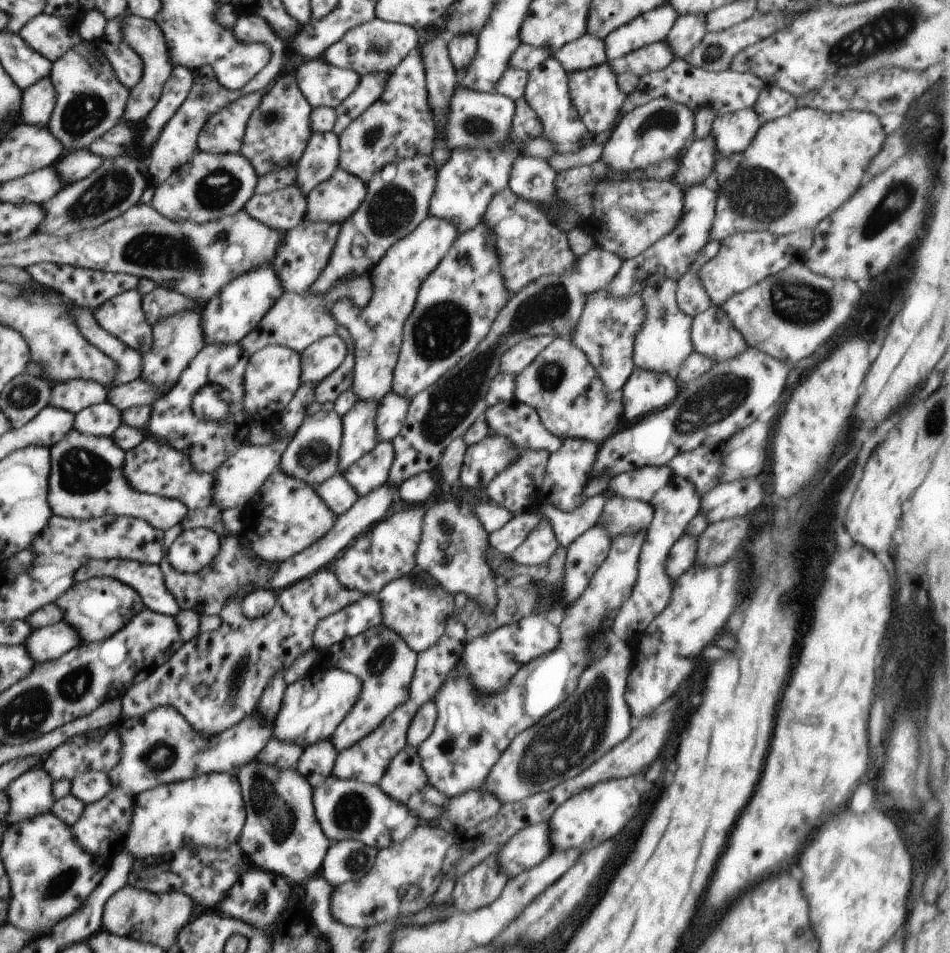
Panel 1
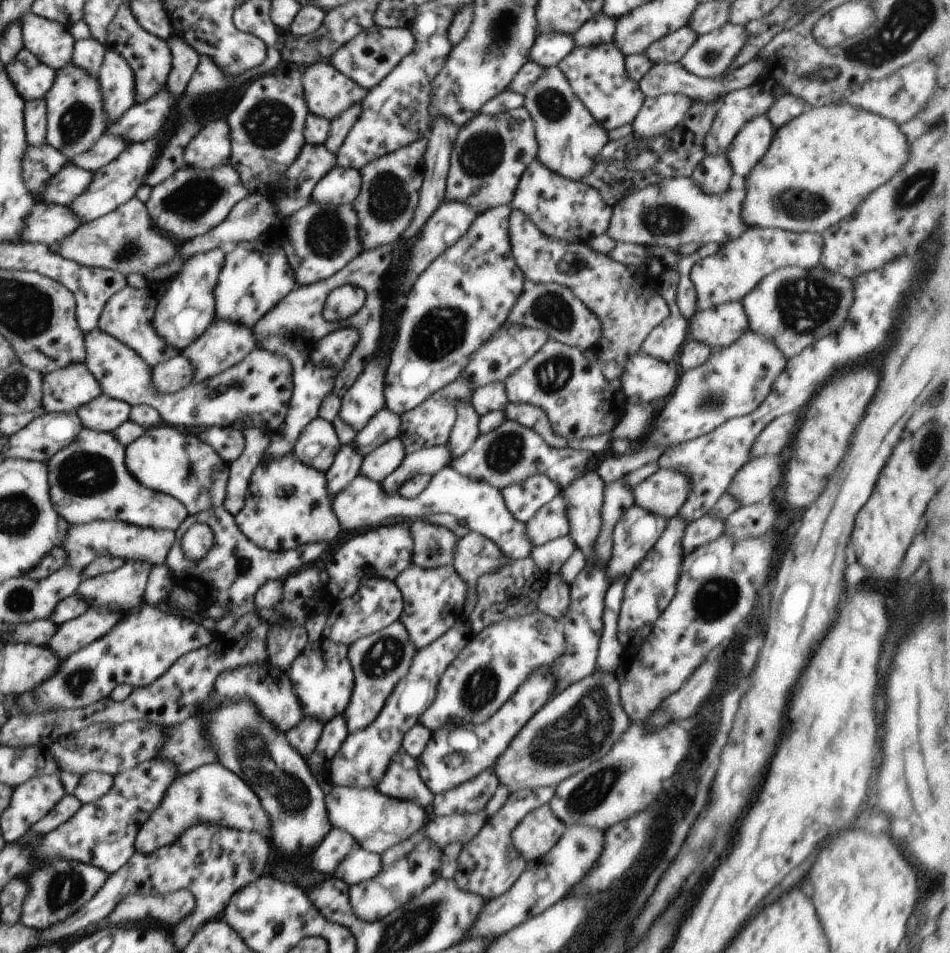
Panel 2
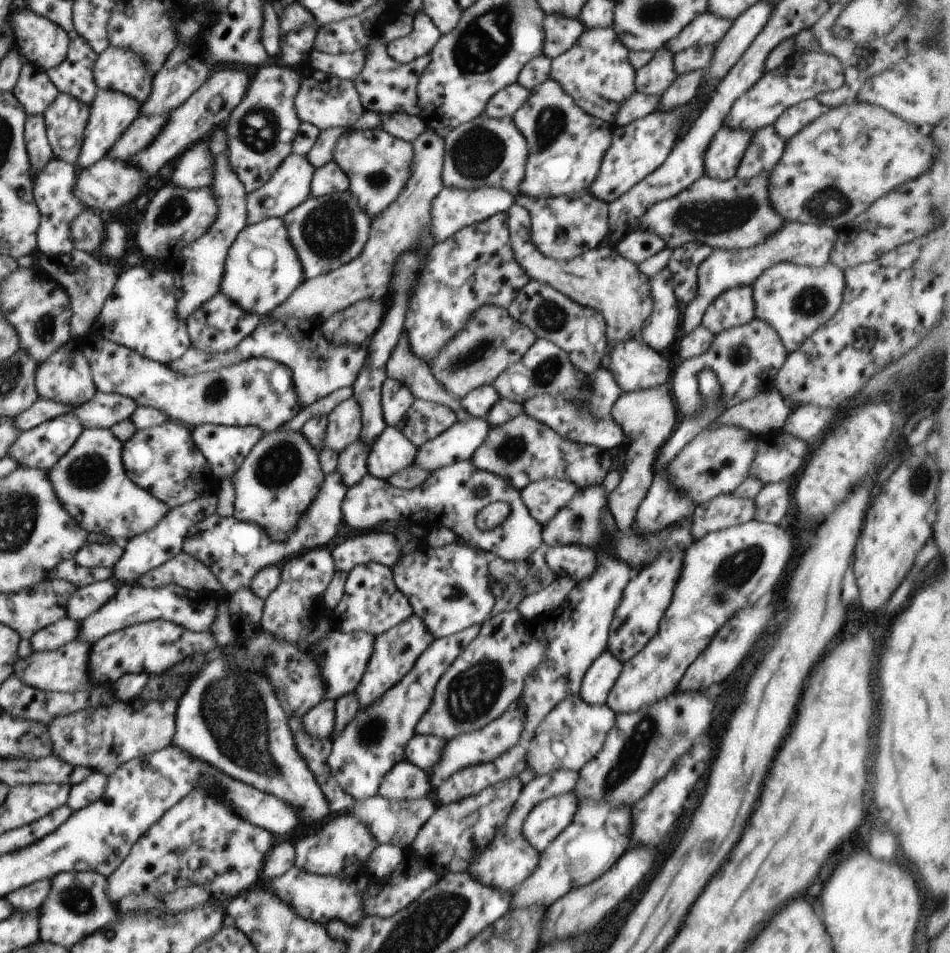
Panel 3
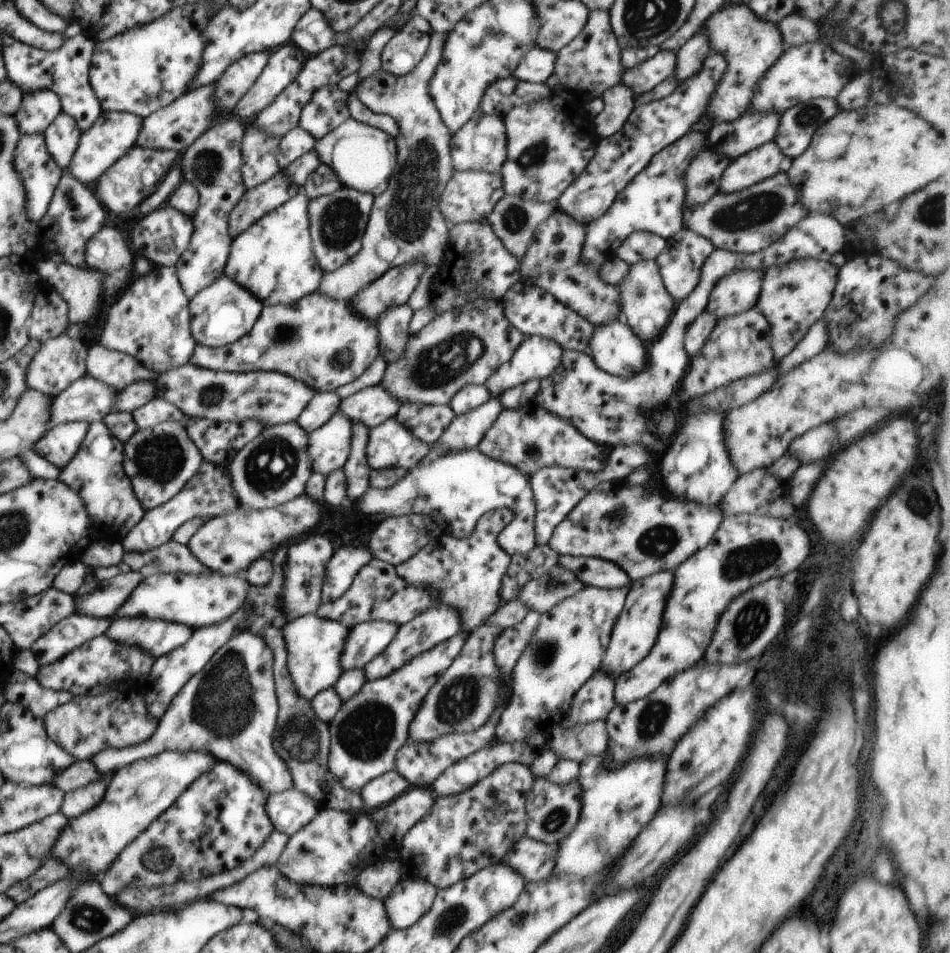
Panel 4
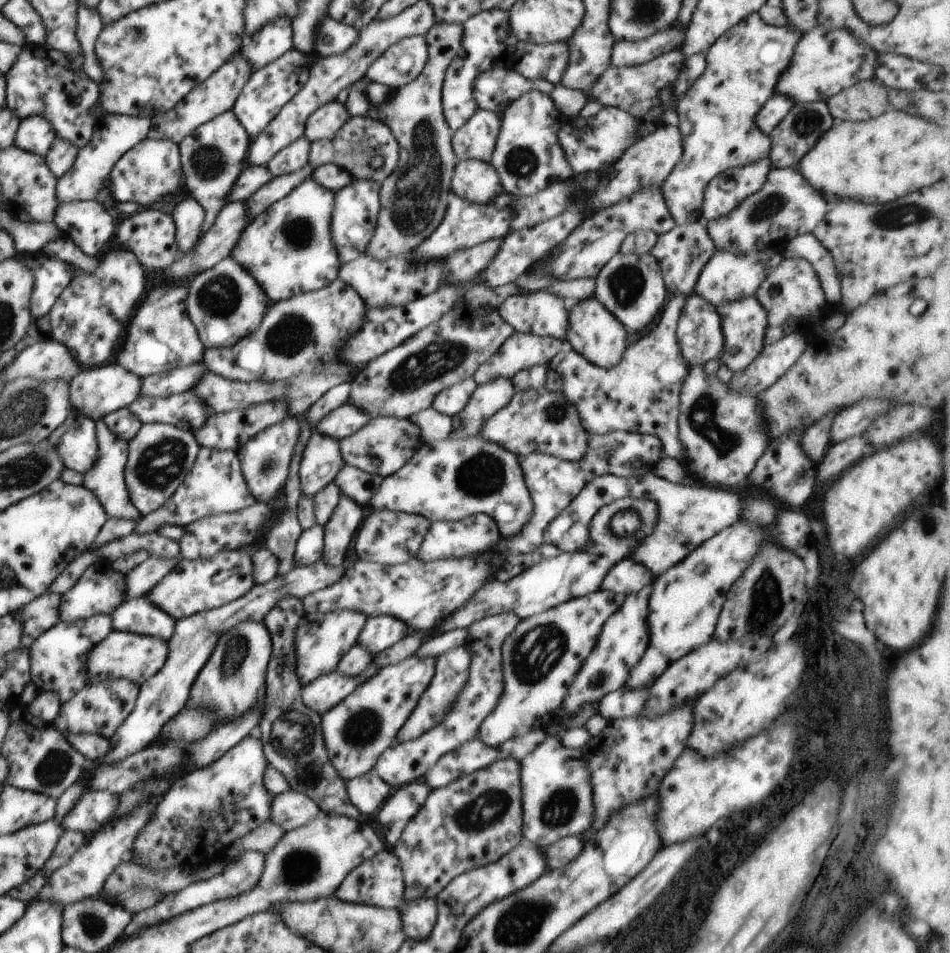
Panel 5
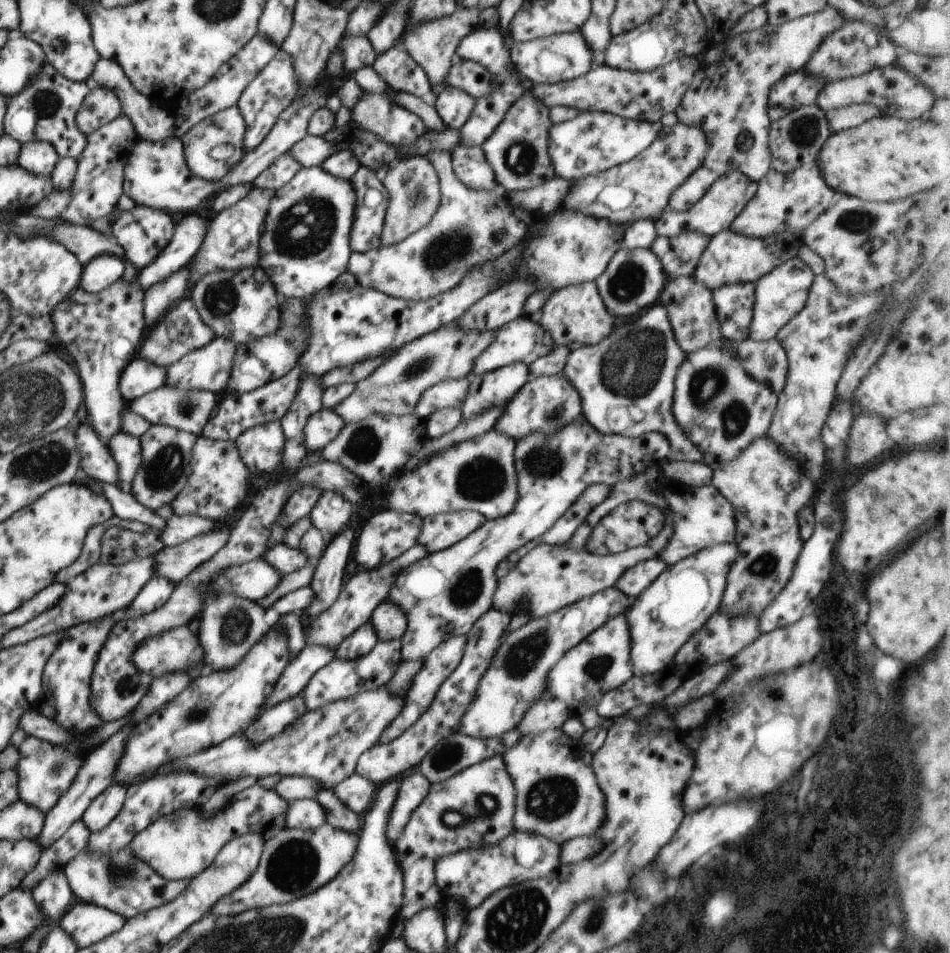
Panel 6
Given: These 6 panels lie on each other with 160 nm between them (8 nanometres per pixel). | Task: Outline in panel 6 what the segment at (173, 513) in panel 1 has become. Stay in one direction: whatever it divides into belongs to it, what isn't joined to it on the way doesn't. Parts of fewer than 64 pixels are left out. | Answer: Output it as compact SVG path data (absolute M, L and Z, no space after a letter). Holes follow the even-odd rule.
M118 432L107 450L111 452L114 462L118 464L118 486L122 492L131 492L136 472L142 466L142 444L140 438L124 432Z

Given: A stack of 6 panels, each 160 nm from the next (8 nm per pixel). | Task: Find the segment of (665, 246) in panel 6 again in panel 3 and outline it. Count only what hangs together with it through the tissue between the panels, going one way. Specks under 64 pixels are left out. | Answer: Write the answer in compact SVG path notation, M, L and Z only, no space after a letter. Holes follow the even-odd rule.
M687 243L672 248L668 270L672 276L672 286L677 302L684 307L696 297L698 288L698 268L713 249L706 244Z

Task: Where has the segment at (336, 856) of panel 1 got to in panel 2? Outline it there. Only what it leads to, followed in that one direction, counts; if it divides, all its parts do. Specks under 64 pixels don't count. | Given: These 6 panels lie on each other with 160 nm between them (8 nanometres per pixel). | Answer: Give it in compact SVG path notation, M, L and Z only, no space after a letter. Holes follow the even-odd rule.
M354 847L336 866L333 876L342 878L346 884L360 884L374 878L382 868L379 854Z

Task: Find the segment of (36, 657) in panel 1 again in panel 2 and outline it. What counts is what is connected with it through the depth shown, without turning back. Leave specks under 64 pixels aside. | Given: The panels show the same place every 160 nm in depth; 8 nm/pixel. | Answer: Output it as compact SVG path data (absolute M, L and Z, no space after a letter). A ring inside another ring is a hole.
M100 607L90 609L77 619L59 624L47 646L64 661L67 656L92 644L92 641L98 640L98 637L111 631L123 616Z

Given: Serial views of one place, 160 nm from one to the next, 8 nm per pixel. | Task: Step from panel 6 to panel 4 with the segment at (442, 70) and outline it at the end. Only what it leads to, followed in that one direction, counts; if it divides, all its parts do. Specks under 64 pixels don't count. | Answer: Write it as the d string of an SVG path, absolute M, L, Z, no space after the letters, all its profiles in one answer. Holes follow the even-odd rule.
M434 32L431 34L428 50L412 72L393 76L390 71L380 68L375 73L372 73L371 76L367 76L357 86L358 100L363 102L364 106L367 106L375 113L394 117L399 122L400 134L395 138L395 143L397 144L397 167L394 169L394 174L390 177L388 188L374 199L362 237L361 249L340 268L323 273L319 282L320 286L316 290L318 294L330 296L330 298L336 298L336 300L342 300L342 298L348 300L348 298L357 295L358 292L377 278L385 275L390 269L408 264L408 262L422 261L428 266L430 274L428 274L428 278L422 276L418 279L418 284L408 302L410 302L413 310L420 310L430 300L430 288L428 286L432 286L434 276L438 276L439 264L442 264L442 259L445 258L446 250L444 248L448 248L448 234L450 234L450 228L452 227L450 224L446 224L447 220L445 218L442 218L439 200L446 184L449 183L449 180L455 173L450 150L450 139L453 134L447 130L446 125L442 122L440 113L429 95L429 82L436 67L442 62L443 46L445 45L446 37L446 35Z

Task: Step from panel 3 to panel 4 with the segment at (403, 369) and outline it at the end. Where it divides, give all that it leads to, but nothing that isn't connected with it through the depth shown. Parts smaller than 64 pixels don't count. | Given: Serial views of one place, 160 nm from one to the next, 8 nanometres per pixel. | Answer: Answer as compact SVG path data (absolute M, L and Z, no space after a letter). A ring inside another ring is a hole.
M407 302L404 306L392 307L378 320L379 355L387 364L399 359L407 347L406 342L410 338L408 324L412 320L412 310Z

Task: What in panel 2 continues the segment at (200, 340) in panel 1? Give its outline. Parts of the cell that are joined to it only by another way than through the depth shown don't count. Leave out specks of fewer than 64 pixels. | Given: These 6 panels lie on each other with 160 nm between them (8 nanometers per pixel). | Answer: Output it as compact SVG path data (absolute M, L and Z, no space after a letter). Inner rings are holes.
M220 248L196 253L184 262L186 272L181 268L174 274L177 277L167 283L168 290L155 308L152 326L163 342L176 351L184 351L215 320L214 286L224 262L224 252Z

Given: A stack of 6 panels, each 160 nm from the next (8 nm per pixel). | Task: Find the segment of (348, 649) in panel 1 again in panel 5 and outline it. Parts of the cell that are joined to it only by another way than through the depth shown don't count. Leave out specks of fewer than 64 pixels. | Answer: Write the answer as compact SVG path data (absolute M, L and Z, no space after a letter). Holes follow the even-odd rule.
M624 498L624 500L615 500L604 505L593 516L590 523L589 535L591 545L582 551L574 551L573 553L562 553L551 559L544 559L538 564L532 565L530 568L523 570L518 576L511 578L509 581L490 581L482 585L471 597L466 604L457 608L451 615L445 616L441 623L431 631L412 631L406 633L402 640L396 642L385 651L373 655L373 663L378 669L388 665L398 664L401 660L408 658L414 654L418 654L417 650L432 637L440 637L441 634L456 629L468 629L476 621L482 620L492 615L499 615L507 612L514 612L521 619L540 614L545 610L554 608L563 602L583 597L600 589L600 584L604 580L606 571L620 562L623 558L630 557L631 548L636 546L638 540L642 540L653 530L653 526L657 517L657 504L648 502L648 500L632 500L632 498ZM632 510L638 514L641 520L641 527L638 532L617 535L611 527L612 517L617 512Z

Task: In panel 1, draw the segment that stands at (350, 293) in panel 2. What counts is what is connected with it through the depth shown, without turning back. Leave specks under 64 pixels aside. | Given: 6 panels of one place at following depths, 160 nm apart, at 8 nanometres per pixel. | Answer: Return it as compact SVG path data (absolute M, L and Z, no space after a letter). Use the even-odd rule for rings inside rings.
M428 215L414 232L395 242L389 251L379 260L371 272L371 283L373 284L370 304L364 308L358 308L348 299L338 301L328 312L328 320L335 322L339 327L346 327L354 341L355 367L353 372L353 387L357 395L357 401L376 401L378 404L384 395L391 390L393 381L393 370L398 362L401 342L403 339L403 328L406 320L413 311L418 291L423 280L440 264L452 244L458 238L456 227L448 221L439 219L434 215Z

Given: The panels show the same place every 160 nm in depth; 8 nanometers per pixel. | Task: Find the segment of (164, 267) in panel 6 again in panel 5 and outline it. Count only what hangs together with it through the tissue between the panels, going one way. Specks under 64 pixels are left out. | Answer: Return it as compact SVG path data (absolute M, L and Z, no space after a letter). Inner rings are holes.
M188 195L176 204L172 216L177 228L177 245L184 255L195 247L200 238L205 212L198 201Z

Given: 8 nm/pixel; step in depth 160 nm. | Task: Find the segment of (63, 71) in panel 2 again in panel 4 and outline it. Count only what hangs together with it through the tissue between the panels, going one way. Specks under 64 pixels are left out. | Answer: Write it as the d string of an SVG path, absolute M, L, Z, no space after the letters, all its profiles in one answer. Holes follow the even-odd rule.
M62 110L46 128L44 135L48 152L62 170L68 168L78 148L81 134L77 120Z

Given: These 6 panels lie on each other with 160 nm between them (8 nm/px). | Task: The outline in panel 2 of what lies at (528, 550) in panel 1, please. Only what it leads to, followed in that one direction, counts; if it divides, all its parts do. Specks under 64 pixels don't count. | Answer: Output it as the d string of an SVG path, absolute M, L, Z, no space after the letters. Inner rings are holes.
M568 536L555 538L541 545L534 545L528 557L541 568L544 573L558 573L566 559L573 555L575 542Z

